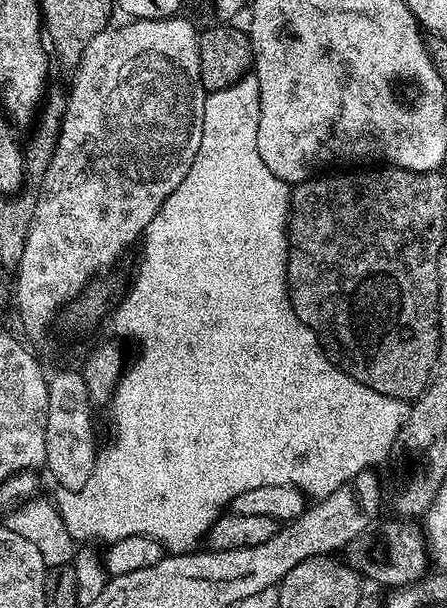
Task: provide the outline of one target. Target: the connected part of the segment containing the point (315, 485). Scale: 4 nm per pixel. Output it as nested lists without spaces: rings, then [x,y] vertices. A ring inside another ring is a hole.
[[[254,73],[242,75],[229,89],[210,92],[205,101],[205,113],[203,114],[203,128],[201,129],[201,149],[197,149],[197,157],[193,157],[193,165],[189,165],[189,173],[185,173],[185,181],[169,193],[169,197],[157,209],[153,221],[149,221],[147,230],[141,236],[143,252],[139,255],[139,268],[135,271],[135,280],[131,283],[131,288],[123,295],[123,300],[119,303],[119,308],[115,311],[115,331],[119,335],[132,335],[139,342],[139,356],[135,360],[130,360],[129,366],[124,370],[123,376],[119,379],[115,391],[109,400],[111,407],[111,427],[109,439],[115,443],[115,487],[127,487],[127,519],[131,519],[131,531],[138,531],[140,535],[148,535],[150,539],[156,539],[163,546],[164,552],[172,555],[186,555],[188,551],[194,551],[200,546],[201,540],[206,536],[207,531],[213,525],[213,521],[219,518],[221,512],[230,504],[233,497],[245,493],[245,489],[261,489],[261,485],[289,485],[298,487],[304,495],[312,500],[318,501],[325,498],[329,493],[341,489],[353,477],[357,477],[368,469],[374,468],[374,463],[379,463],[396,446],[399,438],[399,430],[405,425],[409,403],[406,399],[394,399],[385,397],[373,389],[369,389],[361,381],[349,377],[344,371],[340,371],[334,362],[329,358],[326,351],[319,346],[319,339],[306,327],[297,317],[293,305],[287,296],[287,214],[291,208],[291,187],[285,181],[281,181],[273,173],[269,173],[269,165],[261,161],[261,153],[257,153],[257,121],[259,120],[259,86],[257,77]]]

